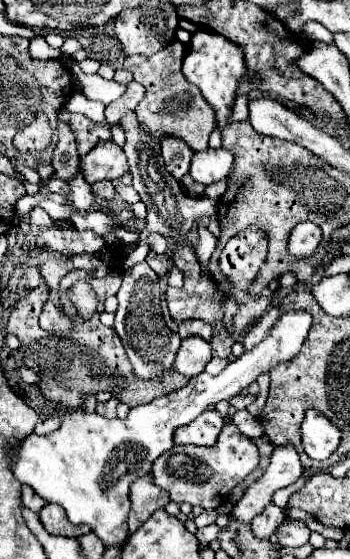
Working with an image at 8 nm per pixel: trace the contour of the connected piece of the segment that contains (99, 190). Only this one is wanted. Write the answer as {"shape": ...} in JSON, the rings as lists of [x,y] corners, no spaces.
{"shape":[[[109,180],[98,181],[98,183],[94,183],[91,186],[93,192],[107,202],[113,200],[116,195],[114,186]]]}

